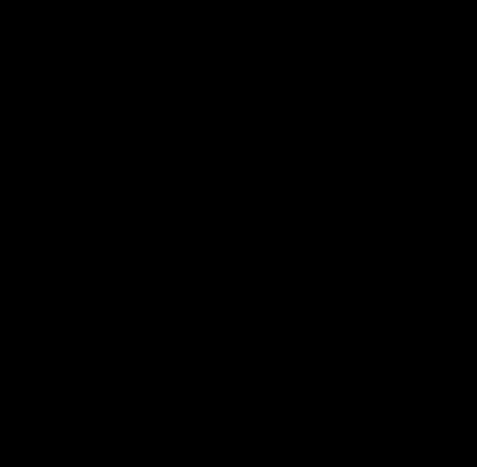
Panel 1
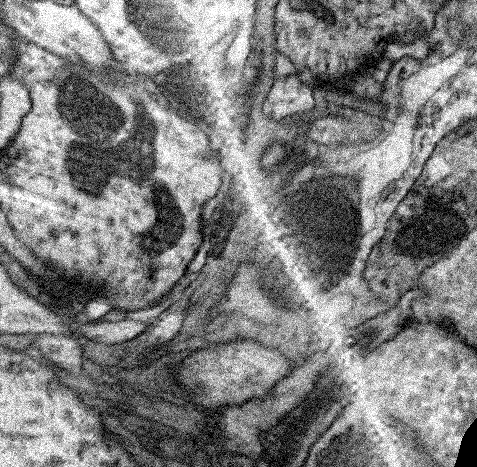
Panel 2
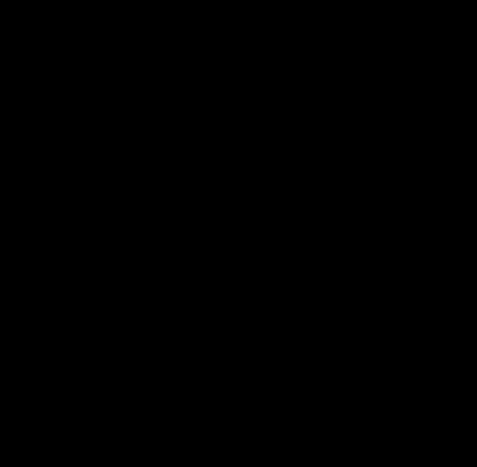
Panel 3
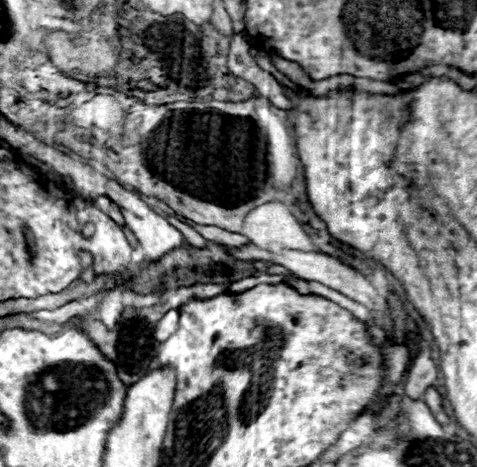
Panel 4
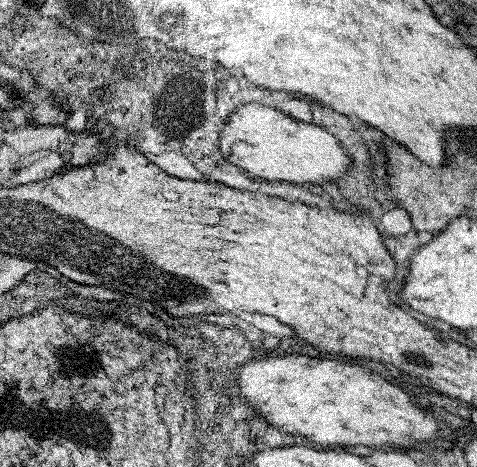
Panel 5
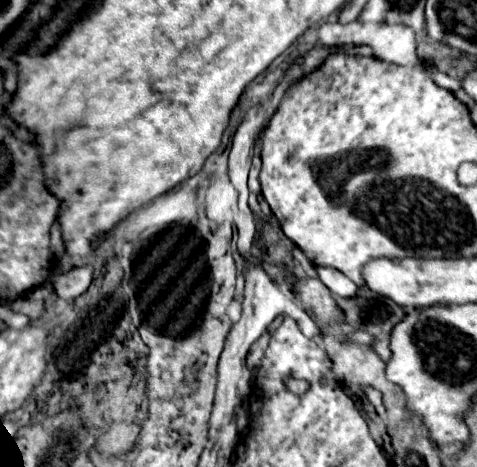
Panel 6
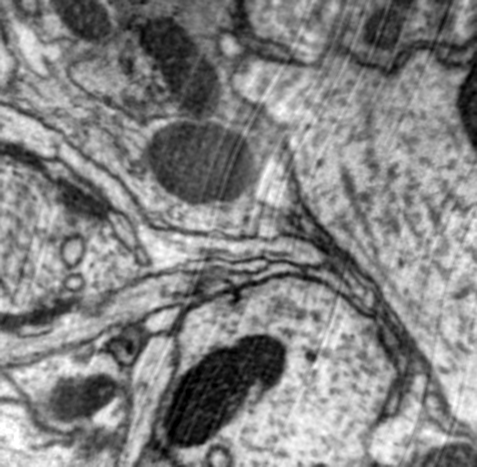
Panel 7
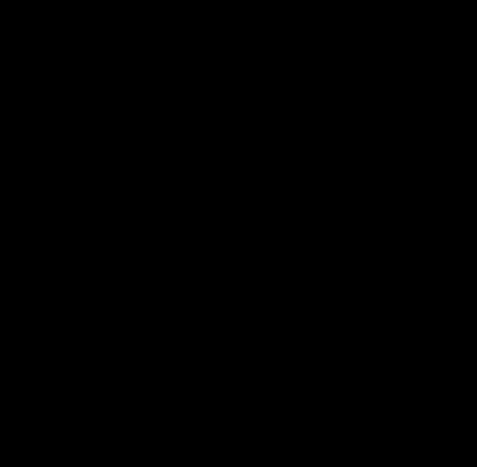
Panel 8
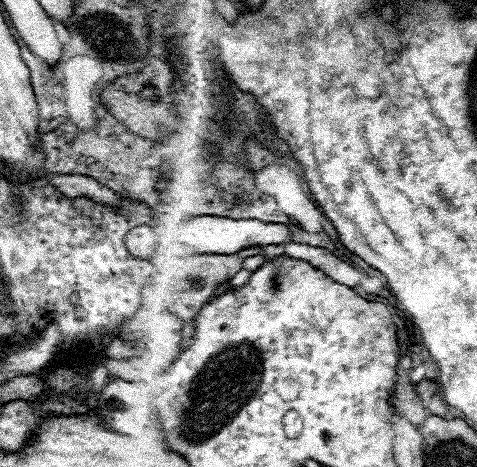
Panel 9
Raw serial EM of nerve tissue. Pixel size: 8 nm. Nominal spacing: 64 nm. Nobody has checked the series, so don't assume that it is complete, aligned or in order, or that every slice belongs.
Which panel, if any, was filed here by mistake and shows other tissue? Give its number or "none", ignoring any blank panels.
5

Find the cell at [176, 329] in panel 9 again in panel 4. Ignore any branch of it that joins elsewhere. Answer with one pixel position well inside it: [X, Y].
[133, 452]

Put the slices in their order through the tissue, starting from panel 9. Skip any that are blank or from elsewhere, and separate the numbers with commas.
9, 7, 6, 4, 2

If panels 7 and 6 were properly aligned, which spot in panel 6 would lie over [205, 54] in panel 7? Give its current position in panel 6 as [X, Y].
[76, 309]

